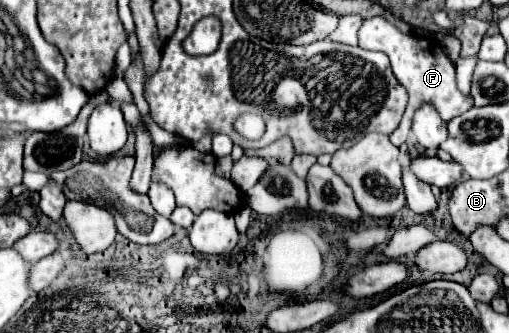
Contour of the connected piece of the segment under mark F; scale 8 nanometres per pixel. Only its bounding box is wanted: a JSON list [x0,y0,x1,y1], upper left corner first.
[359,16,473,146]

